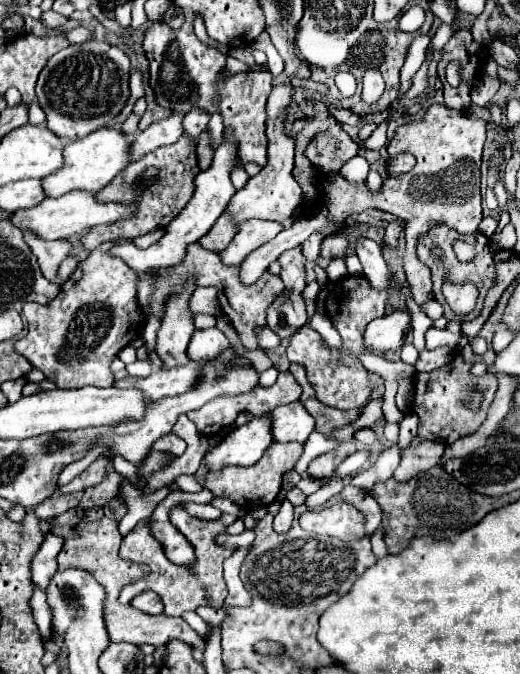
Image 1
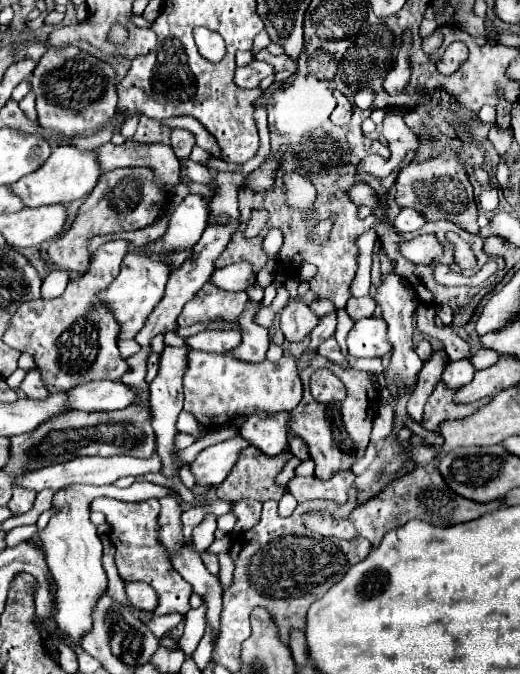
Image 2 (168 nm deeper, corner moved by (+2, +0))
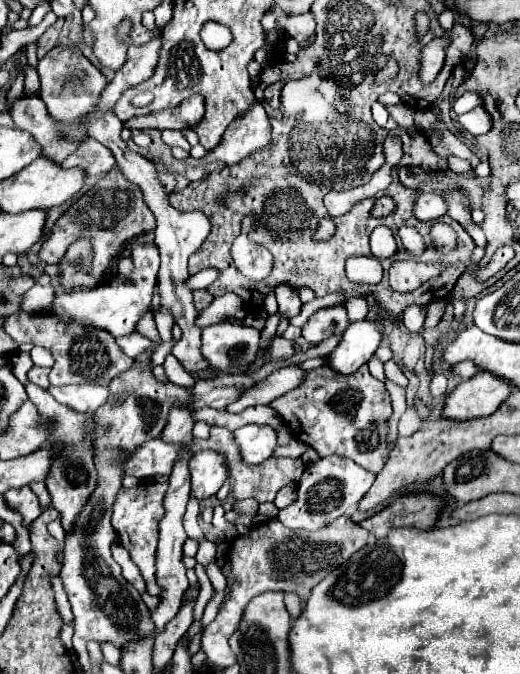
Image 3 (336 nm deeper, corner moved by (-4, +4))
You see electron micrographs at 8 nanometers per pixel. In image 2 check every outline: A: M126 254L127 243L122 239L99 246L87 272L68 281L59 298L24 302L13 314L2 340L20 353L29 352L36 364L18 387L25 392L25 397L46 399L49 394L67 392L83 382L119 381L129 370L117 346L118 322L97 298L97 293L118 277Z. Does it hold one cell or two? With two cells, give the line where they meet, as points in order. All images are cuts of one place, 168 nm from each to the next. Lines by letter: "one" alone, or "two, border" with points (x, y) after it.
A: two, border (35, 366), (40, 373), (44, 387), (49, 393)

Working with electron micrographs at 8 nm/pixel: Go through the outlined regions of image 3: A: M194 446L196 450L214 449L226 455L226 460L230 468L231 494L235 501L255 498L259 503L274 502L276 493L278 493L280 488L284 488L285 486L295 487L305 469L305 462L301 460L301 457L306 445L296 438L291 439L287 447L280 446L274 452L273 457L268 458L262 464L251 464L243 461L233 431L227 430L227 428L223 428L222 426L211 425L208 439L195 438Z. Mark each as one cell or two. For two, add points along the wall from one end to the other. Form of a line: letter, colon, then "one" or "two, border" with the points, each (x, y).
A: two, border (273, 456), (281, 455), (300, 459)

